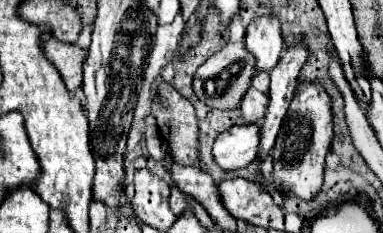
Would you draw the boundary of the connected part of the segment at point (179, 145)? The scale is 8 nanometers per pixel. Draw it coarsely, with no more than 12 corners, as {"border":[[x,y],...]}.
{"border":[[170,83],[152,99],[170,155],[180,165],[200,163],[194,105]]}

